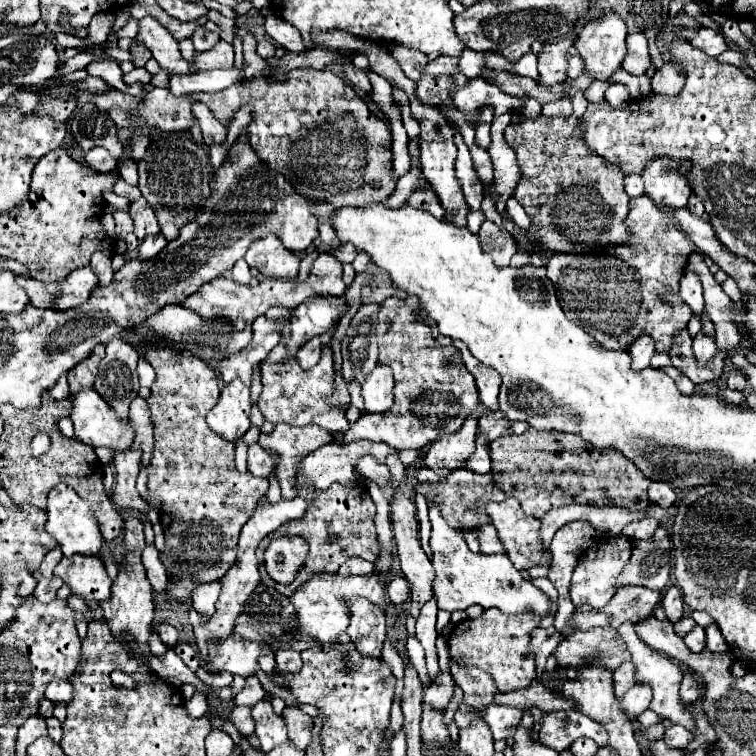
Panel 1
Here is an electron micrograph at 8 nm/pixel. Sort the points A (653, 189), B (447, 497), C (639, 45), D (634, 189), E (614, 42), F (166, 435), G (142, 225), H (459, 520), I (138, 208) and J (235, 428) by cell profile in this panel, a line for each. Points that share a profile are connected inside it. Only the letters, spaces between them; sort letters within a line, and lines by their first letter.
A
B H
C
D
E
F
G I
J

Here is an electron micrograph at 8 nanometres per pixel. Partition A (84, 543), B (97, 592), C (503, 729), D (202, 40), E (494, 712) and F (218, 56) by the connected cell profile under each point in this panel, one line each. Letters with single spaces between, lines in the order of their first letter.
A
B
C E
D
F

